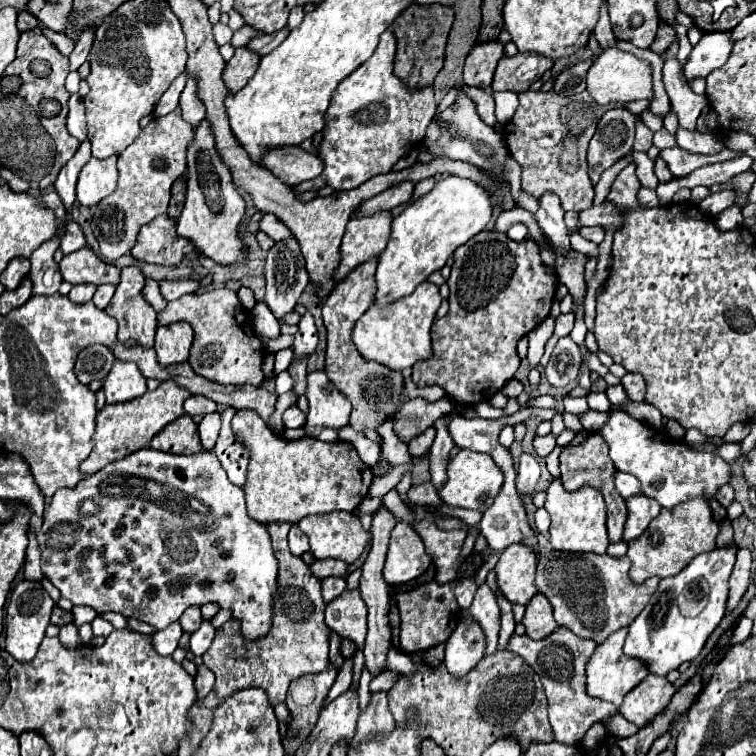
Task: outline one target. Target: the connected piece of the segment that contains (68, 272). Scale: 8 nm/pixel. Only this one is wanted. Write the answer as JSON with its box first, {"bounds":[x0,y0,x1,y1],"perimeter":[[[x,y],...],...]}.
{"bounds":[59,246,121,286],"perimeter":[[[87,246],[81,248],[79,252],[73,252],[71,256],[63,256],[59,266],[61,266],[63,280],[69,284],[93,284],[93,286],[119,284],[121,270],[97,258],[93,250]]]}

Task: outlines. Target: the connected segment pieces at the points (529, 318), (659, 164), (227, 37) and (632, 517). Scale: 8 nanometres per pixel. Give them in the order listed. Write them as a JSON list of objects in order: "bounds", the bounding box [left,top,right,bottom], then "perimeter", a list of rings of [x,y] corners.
[{"bounds":[415,230,557,406],"perimeter":[[[483,230],[479,232],[479,236],[475,236],[475,240],[469,240],[467,244],[463,244],[463,248],[455,250],[455,262],[451,266],[451,276],[447,284],[451,290],[449,312],[447,316],[433,322],[433,358],[415,364],[415,384],[421,388],[441,386],[453,402],[465,406],[489,402],[491,396],[497,394],[519,368],[517,342],[549,316],[557,276],[553,268],[547,268],[541,262],[539,246],[533,240],[525,240],[525,244],[515,244],[505,234]]]},{"bounds":[655,156,673,182],"perimeter":[[[657,156],[657,160],[655,160],[655,176],[659,178],[659,182],[667,182],[667,180],[673,178],[667,164],[665,164],[665,160],[661,156]]]},{"bounds":[213,22,233,46],"perimeter":[[[221,22],[213,26],[213,34],[215,34],[215,40],[217,40],[217,44],[219,44],[219,46],[223,46],[223,44],[231,42],[231,36],[233,36],[231,28],[229,28],[227,24],[221,24]]]},{"bounds":[623,494,661,542],"perimeter":[[[639,494],[639,496],[631,496],[631,500],[627,500],[627,522],[625,522],[625,532],[623,532],[623,542],[631,542],[637,540],[649,526],[649,522],[661,512],[659,504],[655,504],[655,500],[647,500],[647,496]]]}]

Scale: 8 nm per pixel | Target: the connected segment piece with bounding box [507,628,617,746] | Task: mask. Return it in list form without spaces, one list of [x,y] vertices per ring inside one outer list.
[[[557,628],[551,636],[539,642],[531,640],[529,636],[513,634],[507,642],[507,650],[523,656],[527,664],[531,664],[531,668],[535,668],[535,672],[539,674],[549,700],[549,722],[559,744],[577,746],[583,734],[595,722],[601,722],[617,712],[615,708],[611,708],[611,704],[603,704],[603,700],[595,700],[585,692],[585,664],[595,650],[593,640],[579,640],[579,636],[567,632],[567,628]]]

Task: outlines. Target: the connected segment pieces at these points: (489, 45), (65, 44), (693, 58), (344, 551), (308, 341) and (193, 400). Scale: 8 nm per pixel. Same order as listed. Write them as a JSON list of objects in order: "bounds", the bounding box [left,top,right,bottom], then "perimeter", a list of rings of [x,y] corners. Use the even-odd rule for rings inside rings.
[{"bounds":[463,40,505,88],"perimeter":[[[499,40],[475,44],[465,60],[465,70],[463,70],[465,84],[477,88],[489,88],[493,82],[493,72],[497,68],[497,62],[503,56],[505,50]]]},{"bounds":[43,28,75,56],"perimeter":[[[43,28],[43,34],[53,42],[55,47],[63,54],[63,56],[69,56],[75,48],[75,42],[71,38],[67,38],[64,33],[53,32],[49,28]]]},{"bounds":[685,32,731,82],"perimeter":[[[707,32],[697,46],[693,46],[687,64],[685,78],[687,82],[695,78],[707,78],[713,70],[717,70],[723,62],[727,62],[731,54],[731,38],[729,32]]]},{"bounds":[297,512,369,564],"perimeter":[[[331,512],[331,514],[315,514],[315,516],[305,516],[297,524],[309,538],[311,552],[315,554],[317,560],[323,558],[339,558],[347,564],[355,562],[361,558],[369,544],[369,532],[361,526],[359,518],[353,516],[351,512]]]},{"bounds":[291,312,317,362],"perimeter":[[[307,312],[299,322],[299,332],[295,334],[295,340],[291,344],[295,352],[293,362],[309,358],[315,352],[315,346],[317,346],[317,328],[313,324],[313,316]]]},{"bounds":[185,396,217,416],"perimeter":[[[191,396],[185,400],[185,412],[189,416],[195,416],[195,414],[209,414],[209,412],[217,412],[217,404],[205,396]]]}]

